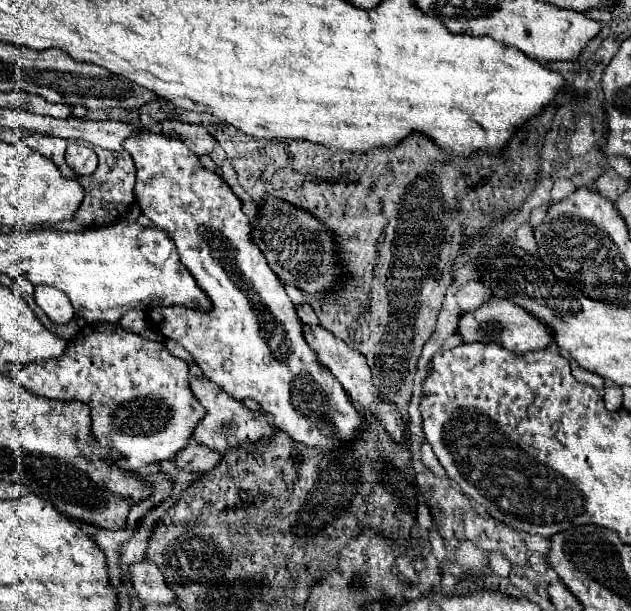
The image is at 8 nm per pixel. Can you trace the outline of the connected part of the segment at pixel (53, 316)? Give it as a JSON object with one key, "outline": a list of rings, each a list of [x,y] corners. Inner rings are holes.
{"outline":[[[36,287],[34,301],[56,325],[66,325],[70,319],[74,319],[74,307],[70,299],[54,287]]]}

